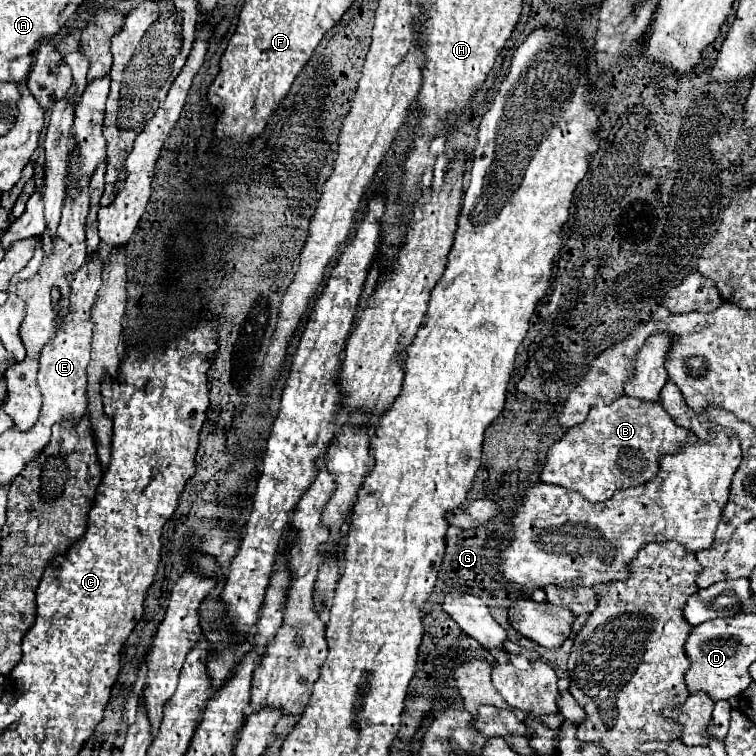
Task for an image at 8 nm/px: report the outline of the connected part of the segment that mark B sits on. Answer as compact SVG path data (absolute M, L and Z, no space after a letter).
M622 395L610 405L598 401L584 423L570 427L548 451L542 481L580 493L588 501L606 501L614 491L652 481L660 471L660 457L682 451L698 437L680 427L662 407L662 401L644 401Z

